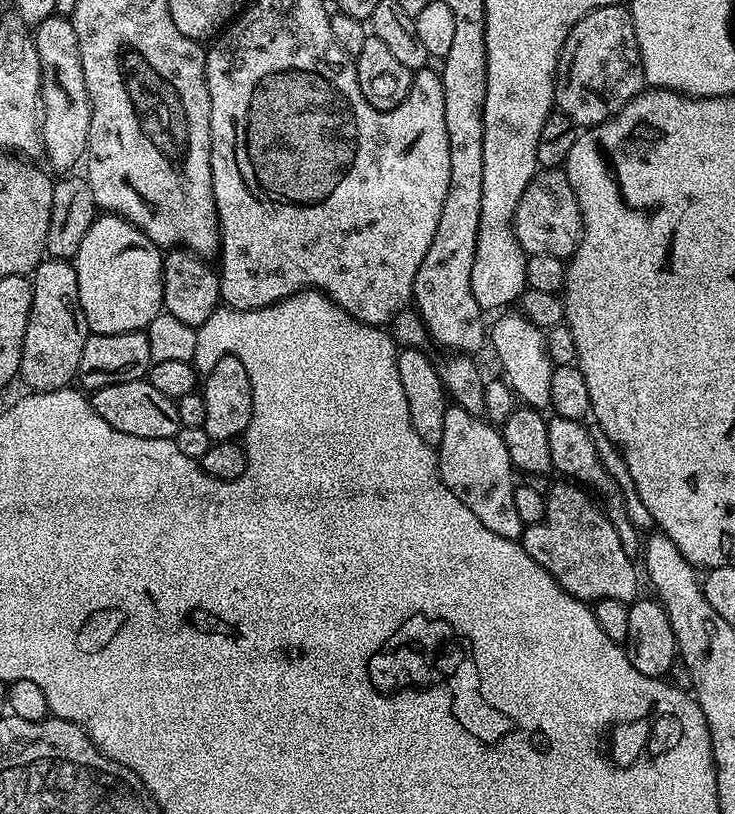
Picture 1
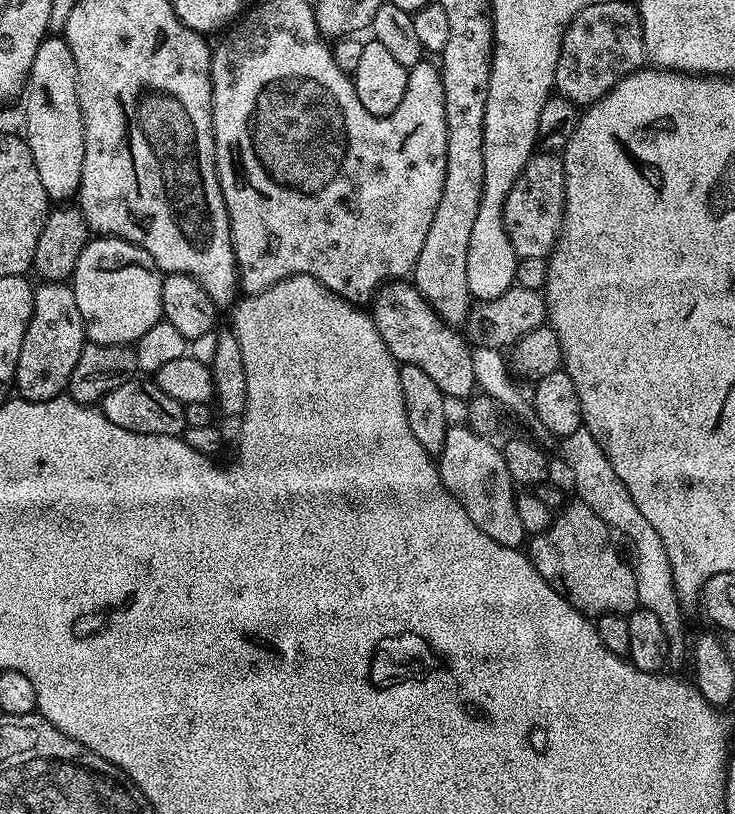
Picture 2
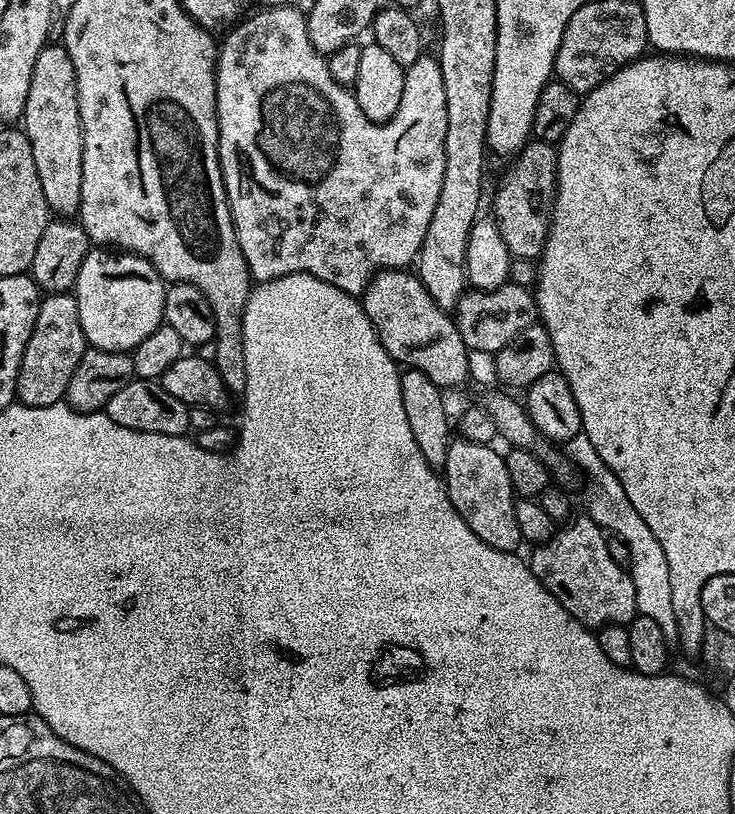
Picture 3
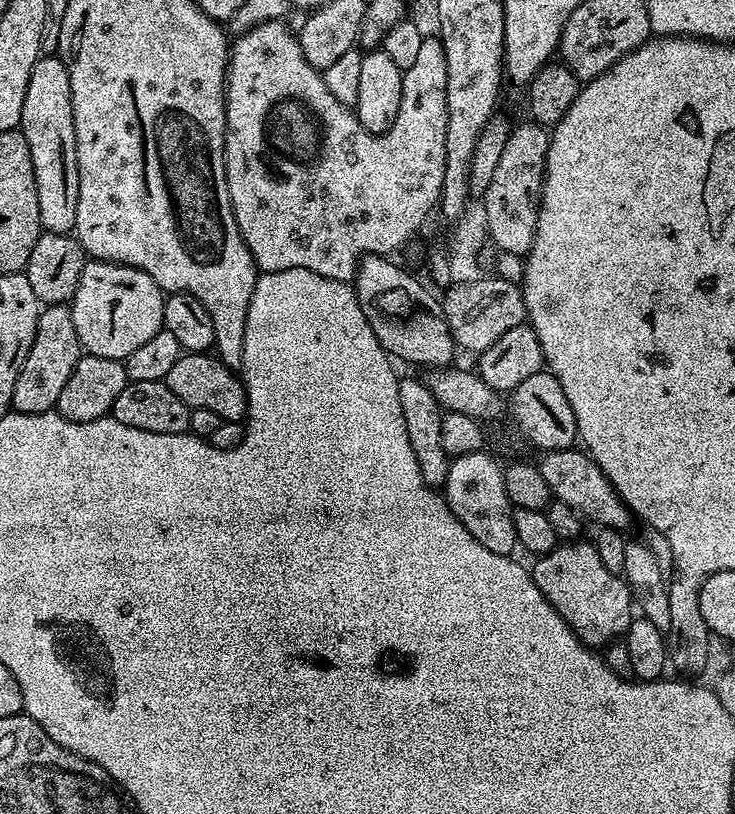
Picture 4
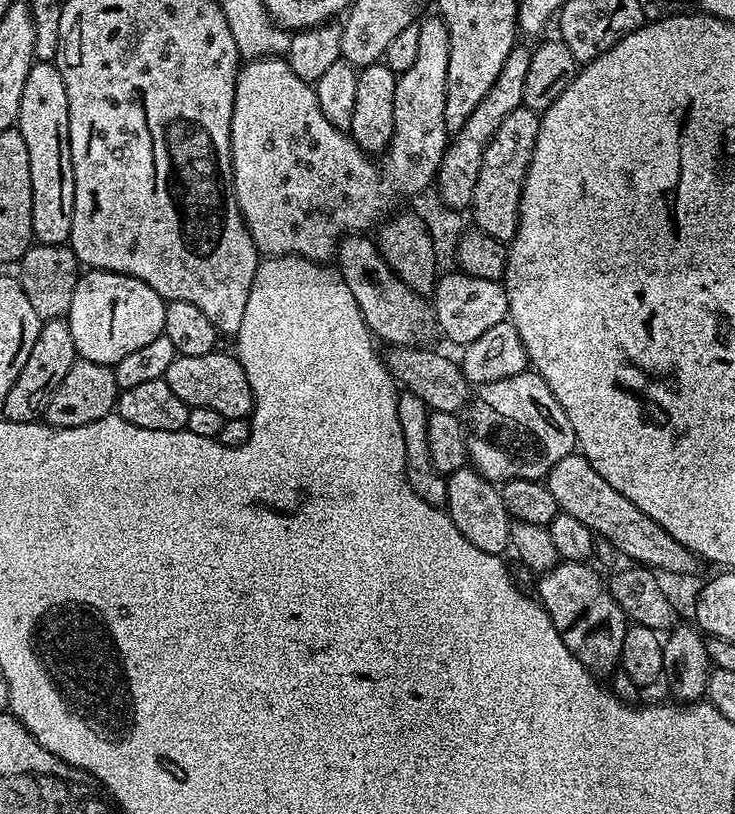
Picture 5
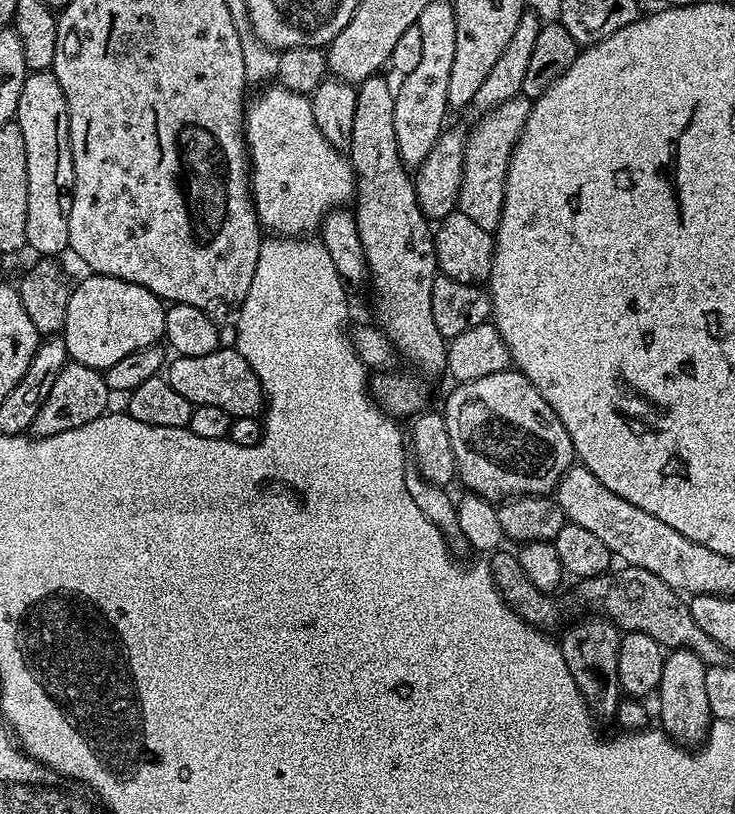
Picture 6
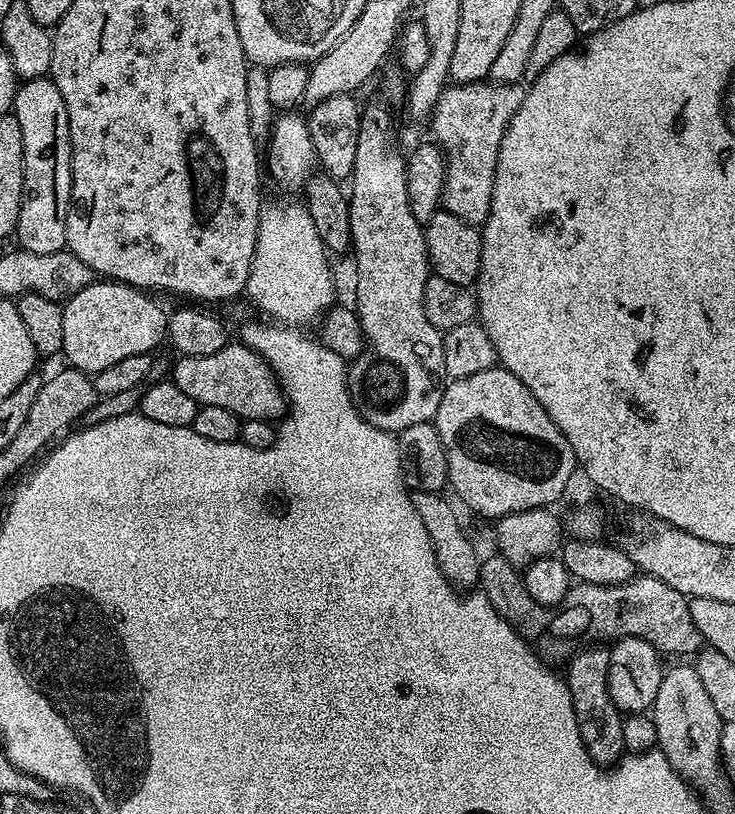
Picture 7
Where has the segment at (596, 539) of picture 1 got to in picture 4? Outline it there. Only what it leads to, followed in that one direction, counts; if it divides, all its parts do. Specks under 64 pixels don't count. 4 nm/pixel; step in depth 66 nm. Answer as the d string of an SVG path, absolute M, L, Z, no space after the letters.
M584 538L573 539L571 542L557 543L556 547L549 552L543 553L536 565L531 565L532 581L542 590L542 594L562 614L564 623L567 624L569 632L587 644L593 650L603 649L605 646L619 641L632 625L634 619L634 593L623 575L611 572L606 565L600 561L600 552L592 544L587 544Z

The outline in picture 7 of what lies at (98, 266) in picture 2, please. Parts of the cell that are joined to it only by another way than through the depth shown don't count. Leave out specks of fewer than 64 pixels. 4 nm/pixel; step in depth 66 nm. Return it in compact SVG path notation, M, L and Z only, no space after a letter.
M107 278L78 290L63 305L63 359L80 372L95 374L122 358L130 358L130 354L155 353L155 348L165 343L168 316L148 296L147 291Z

